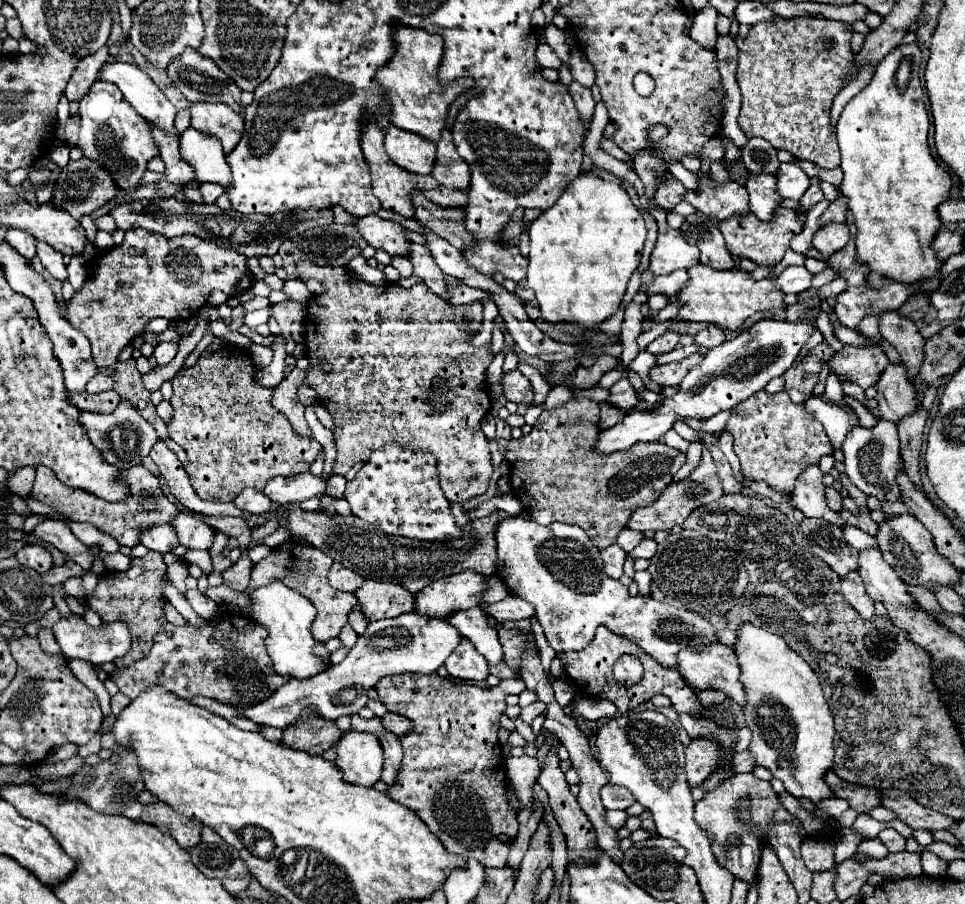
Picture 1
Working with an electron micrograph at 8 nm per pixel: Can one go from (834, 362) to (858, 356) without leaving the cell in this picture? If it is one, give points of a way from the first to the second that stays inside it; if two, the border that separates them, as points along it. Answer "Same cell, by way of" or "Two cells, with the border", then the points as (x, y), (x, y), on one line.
Same cell, by way of (858, 357)

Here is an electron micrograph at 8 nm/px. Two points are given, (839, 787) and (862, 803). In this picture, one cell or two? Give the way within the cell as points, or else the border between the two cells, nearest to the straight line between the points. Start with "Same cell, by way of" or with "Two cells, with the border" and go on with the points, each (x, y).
Same cell, by way of (849, 793)

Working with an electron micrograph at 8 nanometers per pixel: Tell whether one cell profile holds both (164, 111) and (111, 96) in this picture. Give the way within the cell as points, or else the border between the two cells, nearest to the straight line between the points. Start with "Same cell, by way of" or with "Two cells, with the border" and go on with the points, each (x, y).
Two cells, with the border (101, 80), (114, 83), (121, 90), (125, 99), (131, 104), (131, 107), (148, 122)

